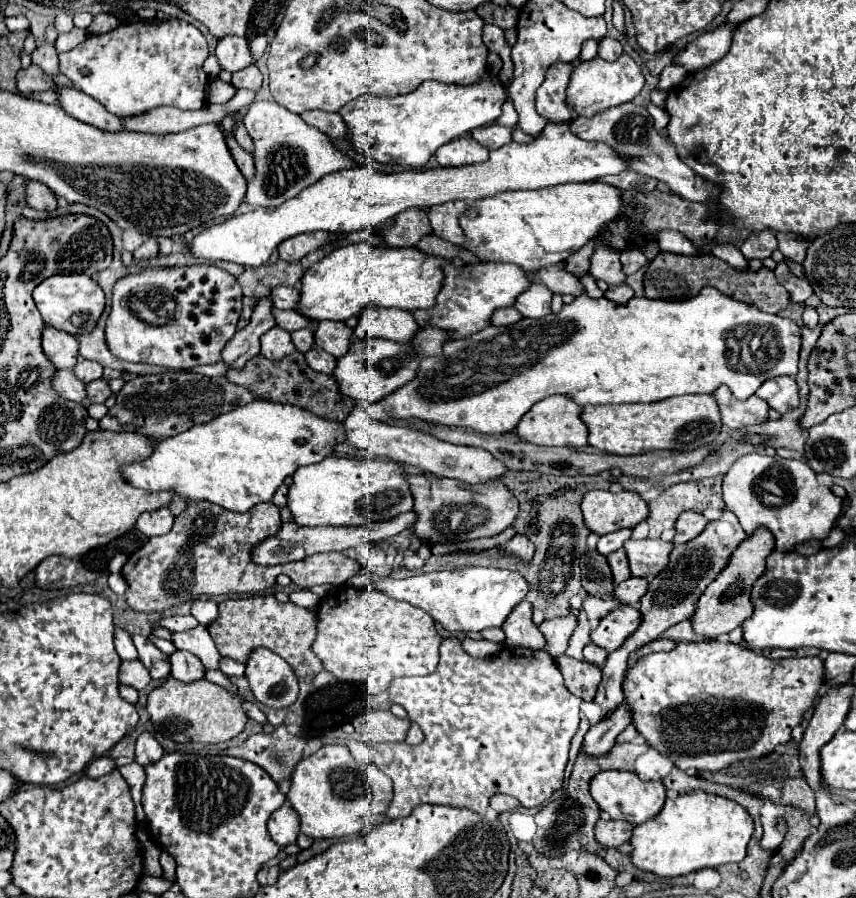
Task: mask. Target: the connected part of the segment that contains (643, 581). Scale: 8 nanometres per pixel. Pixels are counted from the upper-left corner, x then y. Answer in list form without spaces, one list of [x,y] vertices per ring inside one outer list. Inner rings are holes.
[[[633,576],[627,582],[621,582],[619,588],[615,588],[615,596],[623,604],[633,604],[633,602],[639,602],[645,596],[647,586],[649,586],[647,578],[635,578]]]

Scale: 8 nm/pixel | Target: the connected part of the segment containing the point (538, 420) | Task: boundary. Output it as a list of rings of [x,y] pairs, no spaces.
[[[567,396],[545,398],[543,402],[537,402],[533,406],[533,410],[529,410],[521,418],[521,422],[517,424],[517,434],[521,440],[539,444],[539,446],[573,446],[573,448],[587,446],[589,430],[587,430],[585,422],[581,420],[581,410],[583,408]]]

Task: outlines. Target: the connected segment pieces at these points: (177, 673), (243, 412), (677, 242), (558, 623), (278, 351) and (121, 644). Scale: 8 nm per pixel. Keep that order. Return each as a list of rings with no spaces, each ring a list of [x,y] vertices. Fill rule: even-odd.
[[[175,650],[169,658],[171,658],[171,676],[173,678],[177,678],[181,682],[193,682],[193,680],[203,678],[205,666],[195,658],[195,654]]]
[[[257,400],[227,414],[221,414],[221,418],[215,418],[215,422],[193,426],[183,434],[157,442],[153,454],[147,460],[125,466],[123,474],[133,486],[143,490],[171,490],[175,494],[181,494],[189,502],[201,498],[219,504],[231,512],[247,512],[261,502],[271,502],[273,494],[287,476],[293,476],[295,470],[301,466],[309,466],[313,462],[321,462],[323,458],[333,456],[339,444],[345,444],[343,424],[327,422],[311,414],[309,410],[301,410],[299,406]]]
[[[659,230],[659,234],[655,234],[655,240],[657,240],[659,248],[665,252],[689,254],[689,256],[697,254],[697,246],[689,238],[683,238],[683,234],[679,234],[675,230]]]
[[[569,614],[563,618],[553,618],[553,620],[545,620],[539,630],[545,636],[545,646],[543,652],[547,652],[553,658],[559,658],[565,654],[569,638],[573,634],[573,630],[577,628],[577,616]]]
[[[275,326],[271,328],[269,332],[265,332],[261,336],[261,354],[265,358],[271,358],[271,360],[279,360],[279,358],[285,358],[287,354],[291,354],[295,350],[293,342],[291,342],[291,336],[287,330]]]
[[[125,628],[115,630],[115,648],[121,660],[135,660],[137,658],[137,648],[131,640],[131,634]]]

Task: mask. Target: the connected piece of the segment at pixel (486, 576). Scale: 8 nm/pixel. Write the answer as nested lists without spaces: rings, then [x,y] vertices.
[[[461,568],[453,572],[443,570],[431,574],[417,574],[403,580],[375,576],[375,582],[377,590],[381,590],[383,594],[425,610],[435,620],[435,624],[439,624],[449,634],[501,628],[511,610],[527,594],[527,582],[517,572],[499,568]]]

